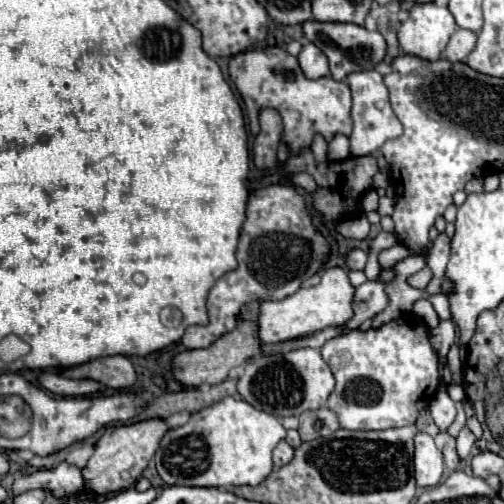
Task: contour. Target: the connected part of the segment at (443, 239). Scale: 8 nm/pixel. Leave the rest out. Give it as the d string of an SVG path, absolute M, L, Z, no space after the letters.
M442 233L434 241L430 257L428 257L428 267L434 271L434 279L428 285L428 293L440 293L440 283L442 283L448 261L450 261L450 239Z

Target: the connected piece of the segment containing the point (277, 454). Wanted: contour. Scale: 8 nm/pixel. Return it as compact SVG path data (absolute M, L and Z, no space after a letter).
M280 441L278 447L274 449L274 467L280 469L280 467L288 465L292 461L292 457L294 457L294 449L286 441Z

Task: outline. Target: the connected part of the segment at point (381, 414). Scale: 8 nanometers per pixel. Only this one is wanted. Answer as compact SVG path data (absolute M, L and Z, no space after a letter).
M404 315L394 319L378 329L368 331L350 331L348 335L340 335L330 339L322 347L322 357L332 369L336 377L336 389L328 399L328 407L338 415L342 429L390 429L390 427L404 427L416 423L416 417L422 407L426 407L440 383L438 373L438 355L430 345L426 325L416 319L414 315Z

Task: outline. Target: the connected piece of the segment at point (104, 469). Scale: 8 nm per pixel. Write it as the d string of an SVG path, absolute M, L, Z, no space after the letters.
M160 419L140 421L134 425L118 425L118 427L106 427L104 435L98 439L94 455L90 457L88 465L82 469L84 487L90 489L94 495L108 495L116 491L124 491L136 485L142 471L148 467L152 455L156 453L156 447L164 433L168 431L166 423Z

